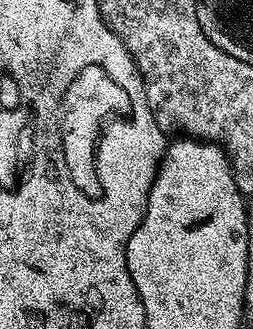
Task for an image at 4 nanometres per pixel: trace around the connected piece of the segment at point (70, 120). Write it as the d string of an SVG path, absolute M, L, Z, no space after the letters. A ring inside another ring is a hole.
M88 66L87 68L83 68L77 72L77 76L71 80L71 84L67 87L64 87L63 90L63 109L60 111L59 114L59 127L61 126L61 150L59 146L59 154L65 157L65 166L64 169L67 171L67 178L70 178L73 181L72 189L79 194L85 194L87 196L101 196L101 181L99 180L99 162L97 163L97 150L99 154L99 143L102 141L101 138L101 125L108 123L110 120L118 117L124 116L129 113L129 97L127 96L127 92L123 87L121 87L118 82L115 80L111 80L111 76L109 72L105 70L102 66Z

